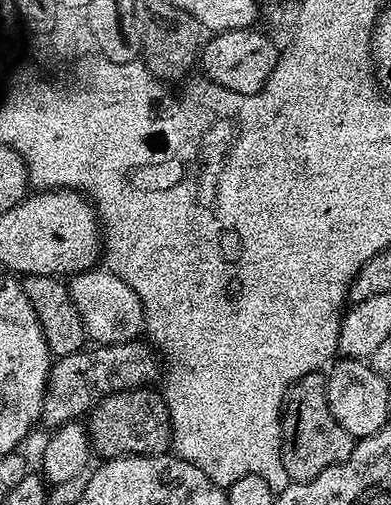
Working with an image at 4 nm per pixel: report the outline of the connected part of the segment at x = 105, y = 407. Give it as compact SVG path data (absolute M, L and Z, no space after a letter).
M153 388L108 394L87 415L89 445L98 459L125 458L128 454L167 454L173 445L173 429L165 399Z

